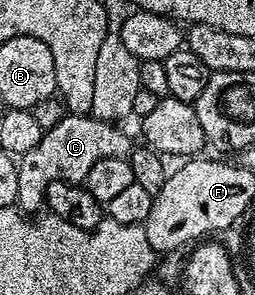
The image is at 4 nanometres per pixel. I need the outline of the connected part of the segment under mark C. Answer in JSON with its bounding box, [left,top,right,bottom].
[17,113,133,212]

